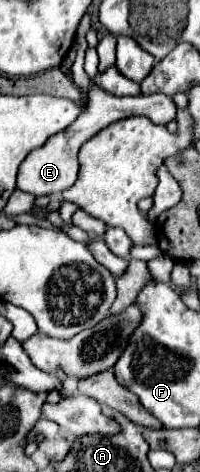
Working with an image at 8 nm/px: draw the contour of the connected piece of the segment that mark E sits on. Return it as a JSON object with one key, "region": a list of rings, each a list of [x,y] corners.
{"region":[[[91,79],[87,113],[83,113],[83,117],[77,117],[75,123],[71,123],[69,129],[51,137],[51,141],[47,141],[47,145],[43,145],[43,149],[35,149],[35,153],[31,153],[31,157],[27,157],[27,161],[23,161],[23,165],[19,167],[17,187],[21,191],[33,193],[37,197],[39,195],[61,193],[75,183],[77,171],[79,171],[77,153],[79,153],[81,145],[87,139],[91,139],[95,133],[99,133],[101,129],[105,129],[111,123],[117,123],[117,121],[121,121],[125,117],[133,117],[133,115],[143,115],[143,117],[149,117],[153,123],[167,125],[169,121],[175,119],[175,111],[177,111],[177,107],[175,107],[173,99],[163,95],[163,93],[137,95],[137,97],[111,97],[109,93],[103,93],[103,91],[95,89],[95,81]]]}

